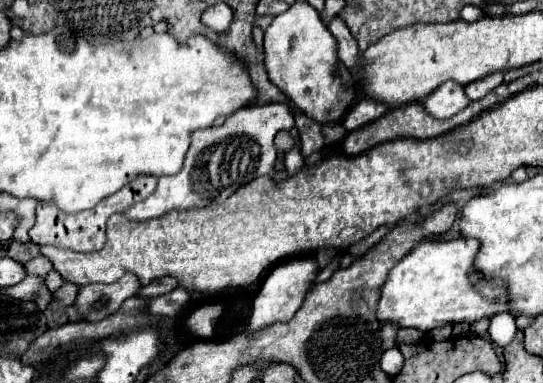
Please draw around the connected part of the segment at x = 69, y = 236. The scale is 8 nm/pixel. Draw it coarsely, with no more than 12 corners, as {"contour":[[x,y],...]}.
{"contour":[[138,176],[98,206],[66,214],[38,202],[34,244],[100,250],[106,220],[156,190]]}

